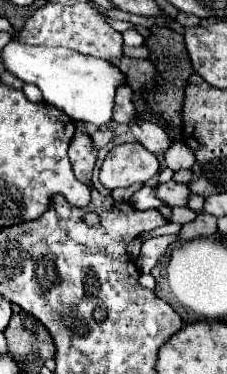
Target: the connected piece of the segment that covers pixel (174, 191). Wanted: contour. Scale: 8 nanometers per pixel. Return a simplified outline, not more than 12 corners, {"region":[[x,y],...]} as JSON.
{"region":[[163,183],[157,197],[167,207],[183,207],[189,201],[189,187]]}

